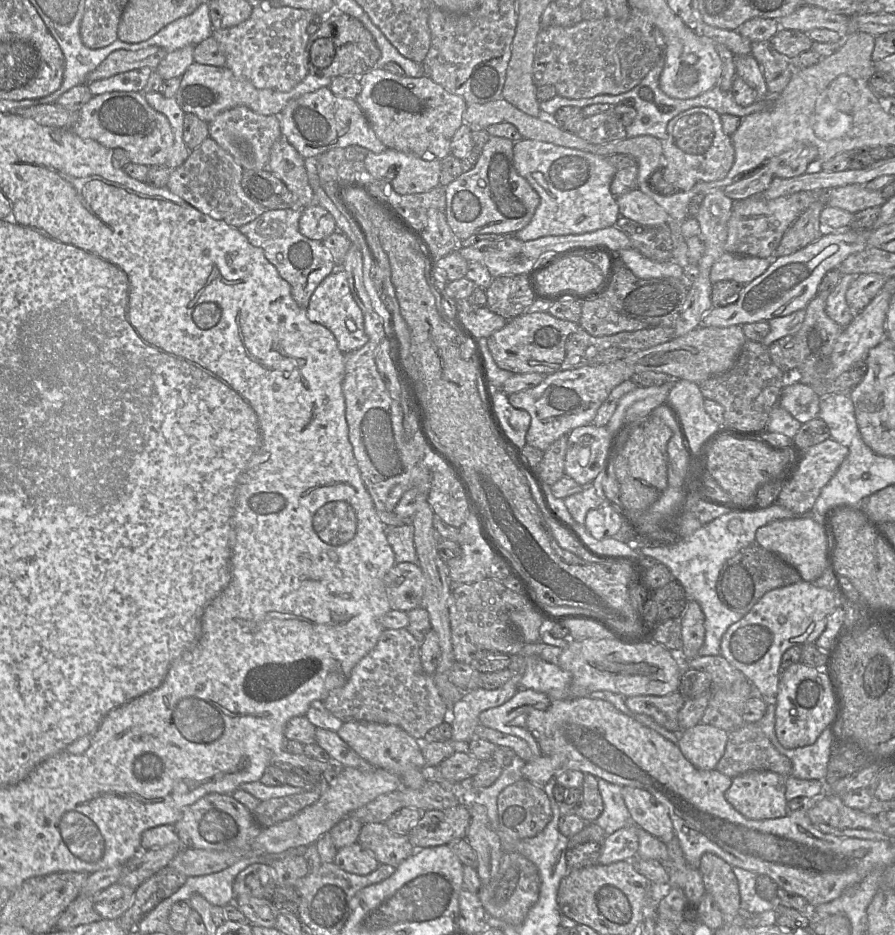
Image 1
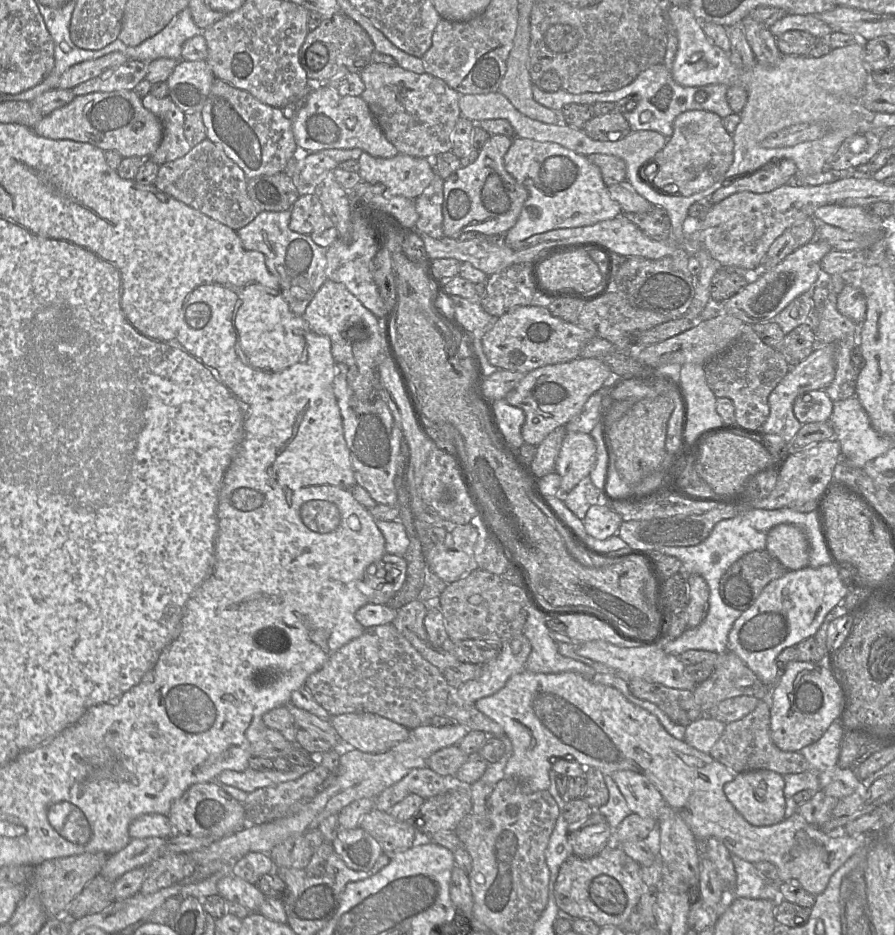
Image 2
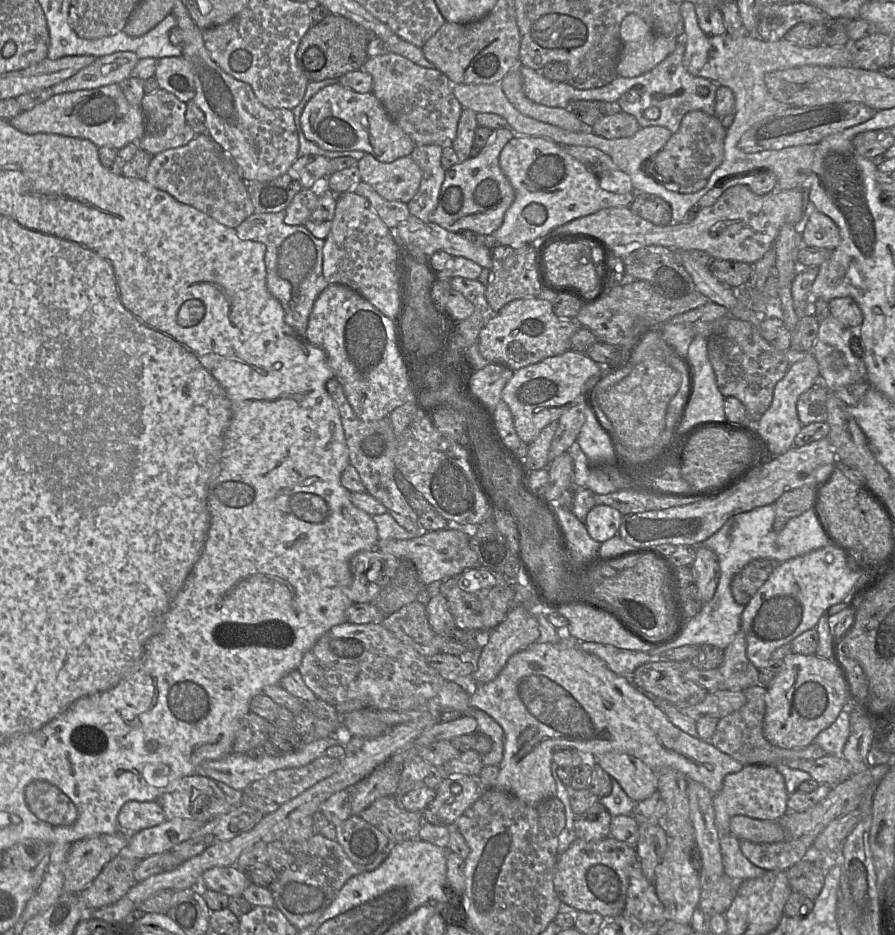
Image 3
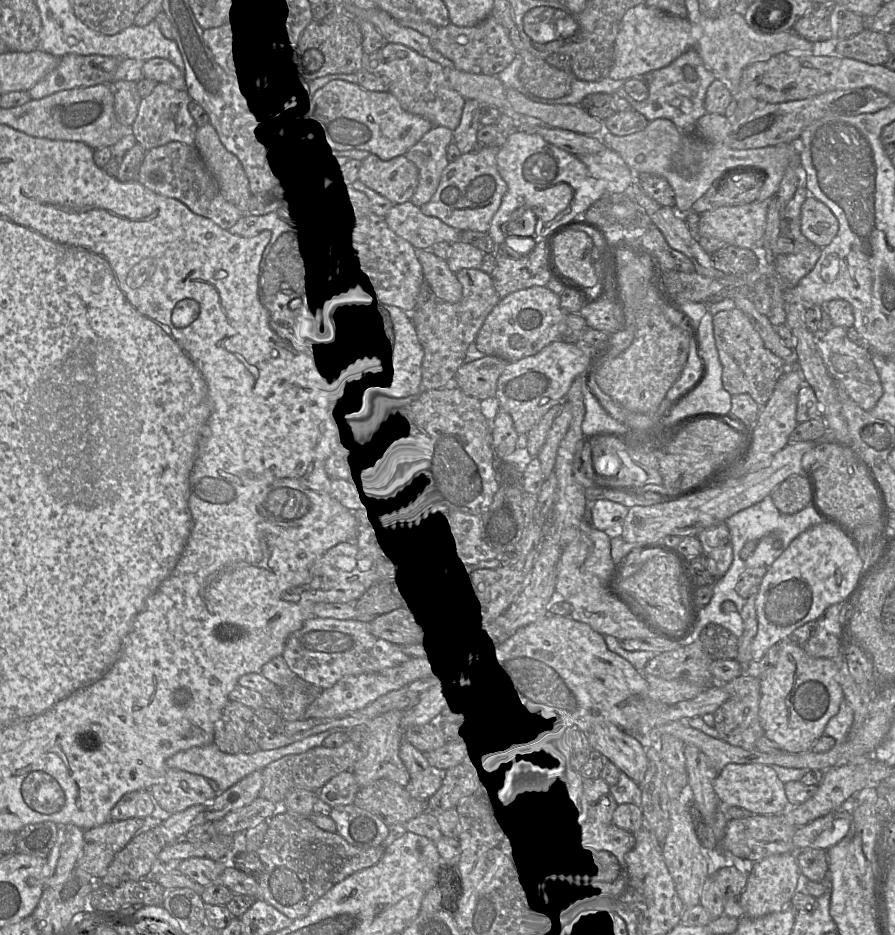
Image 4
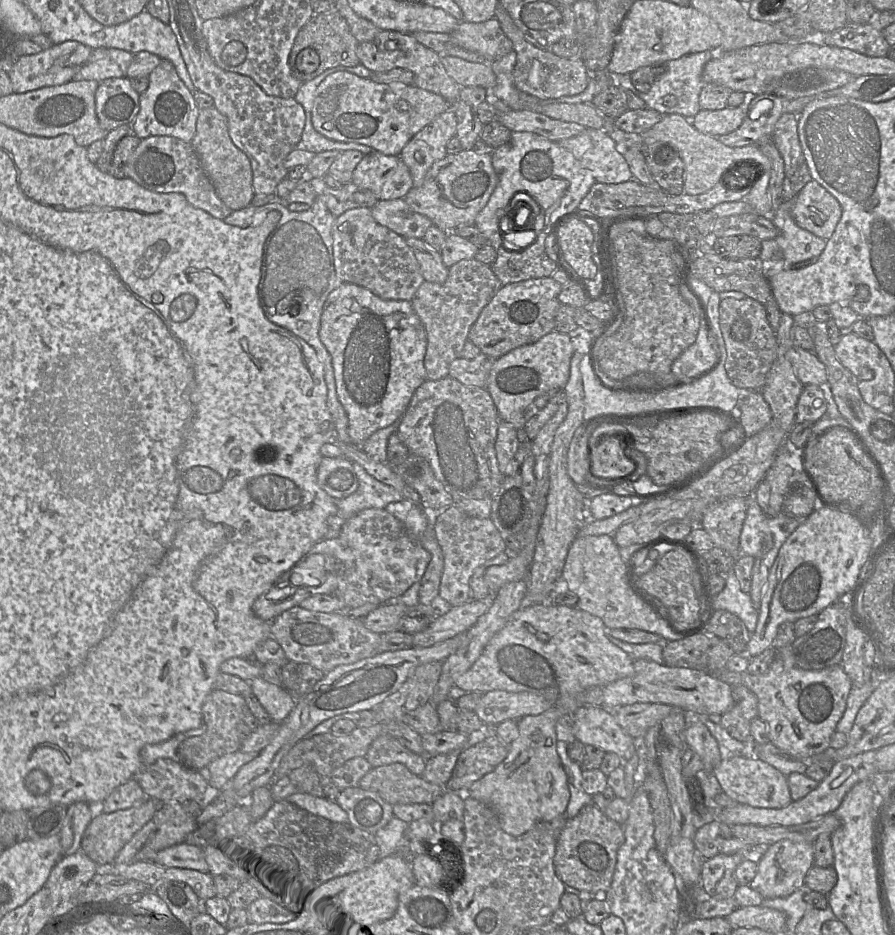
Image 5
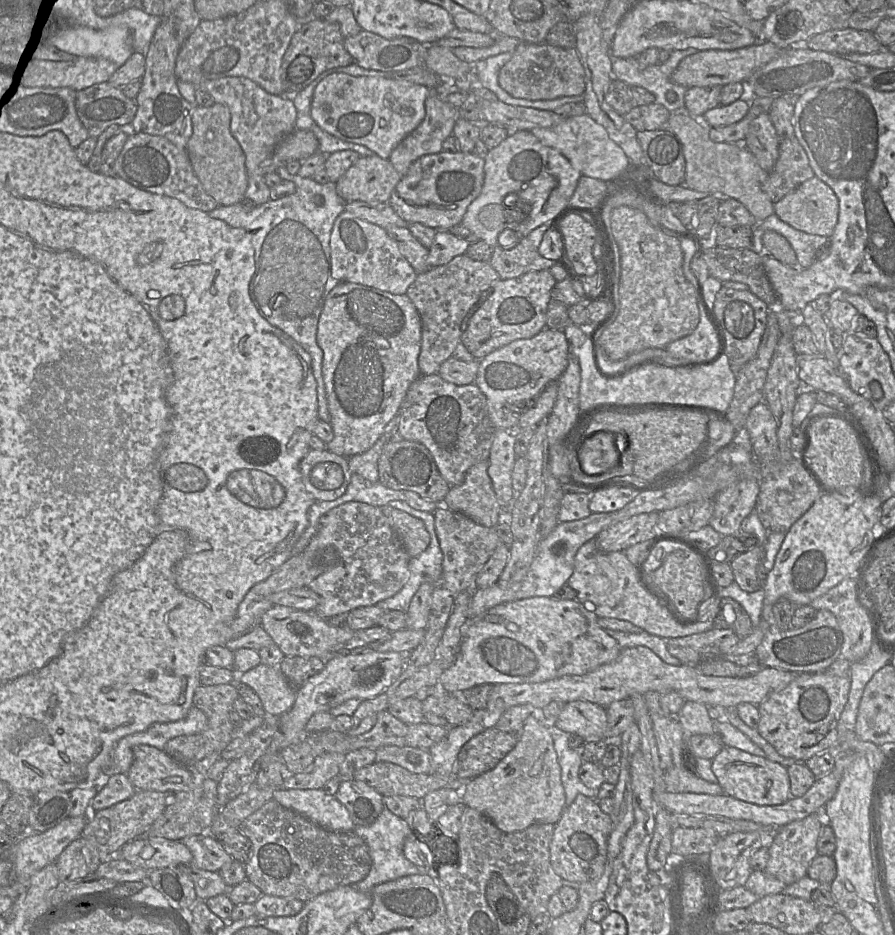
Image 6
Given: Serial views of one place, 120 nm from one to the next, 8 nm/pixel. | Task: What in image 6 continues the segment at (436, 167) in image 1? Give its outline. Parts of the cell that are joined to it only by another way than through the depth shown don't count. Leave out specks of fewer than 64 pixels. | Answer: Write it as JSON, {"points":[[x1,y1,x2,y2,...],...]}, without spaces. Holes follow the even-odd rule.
{"points":[[378,155,359,157,336,182,344,202,388,203,402,176,388,159]]}

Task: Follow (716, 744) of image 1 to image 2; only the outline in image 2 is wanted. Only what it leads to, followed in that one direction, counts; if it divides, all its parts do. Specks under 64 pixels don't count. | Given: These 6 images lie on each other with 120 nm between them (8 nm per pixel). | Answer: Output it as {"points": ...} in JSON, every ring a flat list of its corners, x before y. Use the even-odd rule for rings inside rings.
{"points":[[703,716,686,727,685,741,695,749,710,753,725,730,723,722]]}

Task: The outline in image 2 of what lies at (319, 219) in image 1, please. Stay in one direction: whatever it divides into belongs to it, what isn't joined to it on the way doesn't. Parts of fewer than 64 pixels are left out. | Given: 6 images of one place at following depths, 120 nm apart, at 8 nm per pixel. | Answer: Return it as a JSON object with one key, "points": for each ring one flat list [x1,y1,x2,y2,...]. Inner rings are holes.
{"points":[[315,194,301,195,291,207,289,229,310,235,315,223,325,214,319,198]]}

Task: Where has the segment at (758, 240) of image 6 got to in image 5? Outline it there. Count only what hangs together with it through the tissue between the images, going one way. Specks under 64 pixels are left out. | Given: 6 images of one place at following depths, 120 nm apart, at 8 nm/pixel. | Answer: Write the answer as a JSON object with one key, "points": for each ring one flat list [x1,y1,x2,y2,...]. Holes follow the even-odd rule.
{"points":[[794,199,782,202,772,218,773,224,778,228,779,234,771,240,761,242,761,253,759,259,768,261,773,259,783,259,793,268,804,267,814,262,825,249,827,240,819,238,814,234,800,228,792,217]]}

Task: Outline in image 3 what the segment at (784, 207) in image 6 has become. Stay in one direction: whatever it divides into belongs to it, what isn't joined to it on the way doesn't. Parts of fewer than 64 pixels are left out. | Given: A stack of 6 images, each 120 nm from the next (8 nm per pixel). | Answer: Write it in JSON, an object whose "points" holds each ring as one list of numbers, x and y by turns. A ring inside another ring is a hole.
{"points":[[816,210,809,217,802,235,802,241,808,247,833,251,839,246,841,236,832,219]]}

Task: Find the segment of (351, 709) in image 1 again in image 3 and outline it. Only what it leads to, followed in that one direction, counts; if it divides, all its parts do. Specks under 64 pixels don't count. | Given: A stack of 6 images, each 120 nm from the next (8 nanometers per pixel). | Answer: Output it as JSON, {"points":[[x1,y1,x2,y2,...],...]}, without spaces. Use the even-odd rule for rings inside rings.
{"points":[[345,622,343,624,333,626,316,642,313,648,304,654,301,664,297,670,302,676,302,679,304,680,306,686,310,688,315,696,334,707,339,703,347,702,350,700,359,700,365,704,365,708,367,707,374,710,413,710,434,698,446,682,446,680,439,674,437,670,430,667,426,663,425,656,419,654,412,647,404,644,399,639,397,639,381,623,353,624]]}

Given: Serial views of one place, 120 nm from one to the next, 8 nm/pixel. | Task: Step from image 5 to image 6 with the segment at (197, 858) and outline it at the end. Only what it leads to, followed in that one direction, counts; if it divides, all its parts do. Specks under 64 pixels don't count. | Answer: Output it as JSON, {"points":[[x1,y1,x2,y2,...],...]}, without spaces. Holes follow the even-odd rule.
{"points":[[144,834,126,843,118,856,146,870,185,866,193,861,191,851,182,841]]}

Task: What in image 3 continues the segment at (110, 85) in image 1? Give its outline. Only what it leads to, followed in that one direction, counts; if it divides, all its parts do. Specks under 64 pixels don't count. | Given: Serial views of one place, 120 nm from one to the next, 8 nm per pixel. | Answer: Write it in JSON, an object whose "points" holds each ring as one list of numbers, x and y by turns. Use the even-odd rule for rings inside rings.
{"points":[[131,51,115,52,97,57,92,64,50,89,55,94,62,94,119,84,132,76,138,60,138,56]]}

